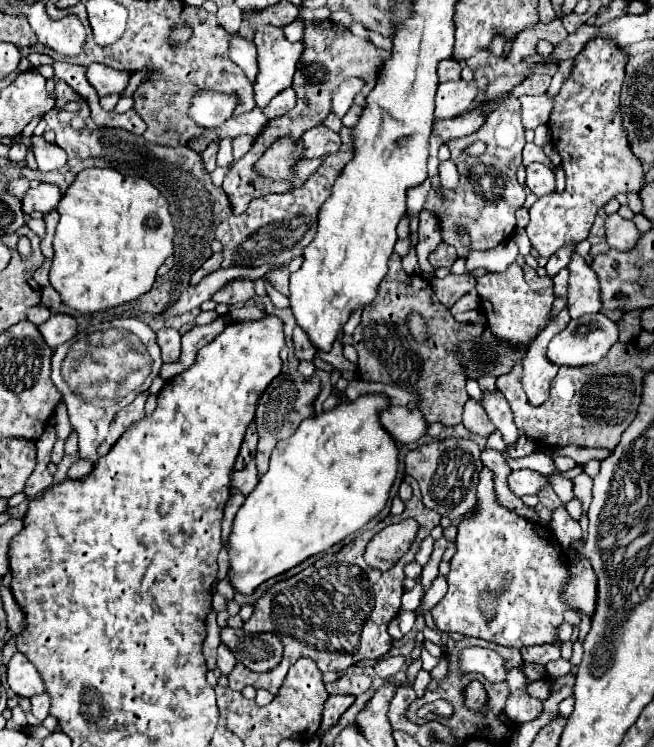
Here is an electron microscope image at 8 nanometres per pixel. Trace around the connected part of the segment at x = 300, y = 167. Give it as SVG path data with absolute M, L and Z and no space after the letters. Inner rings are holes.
M322 156L321 158L298 162L295 167L295 180L293 180L293 187L299 188L299 186L302 186L307 178L316 172L326 157L327 156Z

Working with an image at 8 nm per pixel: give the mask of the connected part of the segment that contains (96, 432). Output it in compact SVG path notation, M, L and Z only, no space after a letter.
M71 342L63 344L63 346L57 346L55 348L55 354L53 354L53 372L51 372L51 378L53 378L53 384L57 386L57 390L61 392L63 396L63 402L67 404L67 410L69 410L69 420L71 420L71 426L75 428L77 436L79 436L79 458L83 460L89 460L91 464L95 464L99 460L99 454L97 454L97 446L103 444L103 440L107 438L107 432L109 432L109 426L111 426L111 420L115 418L115 412L125 408L127 404L131 404L131 400L135 398L123 398L117 402L105 402L105 406L99 406L99 404L91 404L87 398L83 396L75 396L75 392L71 392L71 388L67 388L67 382L61 378L61 372L59 372L59 364L63 362L63 356L67 354L67 348L71 346Z

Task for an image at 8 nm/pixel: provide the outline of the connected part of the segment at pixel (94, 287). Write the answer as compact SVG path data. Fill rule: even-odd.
M87 168L77 174L63 194L59 206L59 224L53 240L55 258L49 272L51 286L61 294L63 302L81 314L107 310L125 304L151 290L157 268L173 254L173 220L167 198L147 178L125 176L113 168Z

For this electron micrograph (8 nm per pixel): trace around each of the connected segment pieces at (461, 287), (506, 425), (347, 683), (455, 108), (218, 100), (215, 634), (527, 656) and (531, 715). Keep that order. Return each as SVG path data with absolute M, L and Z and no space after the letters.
M461 276L461 278L443 278L431 280L431 288L437 294L439 302L445 304L447 308L451 308L463 294L467 294L471 288L475 286L475 280L469 276Z
M485 390L483 392L483 408L485 408L487 416L491 418L491 422L495 424L495 428L503 434L503 440L507 442L507 446L515 444L515 440L519 438L519 432L515 428L507 398L499 390L495 390L495 392Z
M364 675L341 676L335 682L327 682L325 688L329 694L352 694L358 696L368 690L371 678Z
M441 82L435 96L435 118L455 118L467 112L479 94L477 82Z
M199 90L191 100L191 118L203 128L217 128L223 126L235 112L239 104L239 96L231 94L217 94L217 92L203 92Z
M211 612L211 614L207 616L207 636L205 636L205 642L203 642L203 656L205 656L205 662L207 662L207 668L209 668L209 670L215 670L217 646L221 644L221 640L219 640L221 628L217 626L215 616L217 616L215 612Z
M561 644L527 646L520 649L524 662L545 666L547 662L561 658Z
M513 668L511 670L511 680L509 680L511 694L507 698L505 714L515 724L525 724L525 722L535 720L542 710L543 700L535 700L527 692L529 686L531 686L531 680L519 668Z

